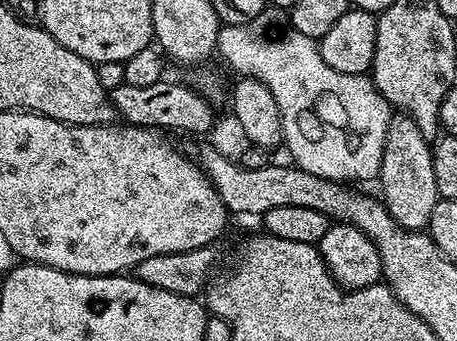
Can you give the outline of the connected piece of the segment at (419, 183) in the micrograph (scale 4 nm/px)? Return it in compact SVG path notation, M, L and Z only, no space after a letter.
M397 111L389 118L387 139L383 143L383 159L381 160L380 200L385 210L399 223L399 227L425 231L429 228L431 211L435 211L439 200L435 183L435 167L430 138L419 131L417 124L411 120L408 112Z

